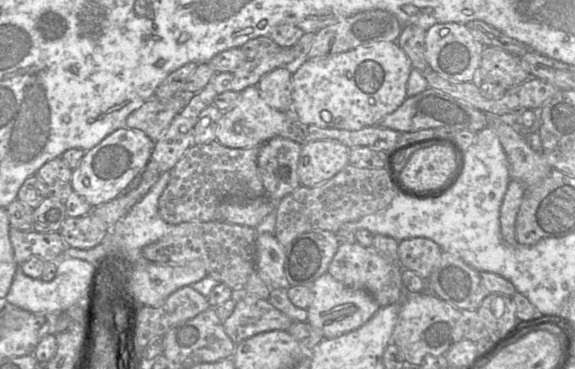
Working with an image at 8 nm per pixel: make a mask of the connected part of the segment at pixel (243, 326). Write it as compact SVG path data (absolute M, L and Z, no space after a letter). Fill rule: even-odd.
M247 295L236 303L231 316L223 321L223 327L231 340L238 344L259 333L287 330L293 322L267 299Z

